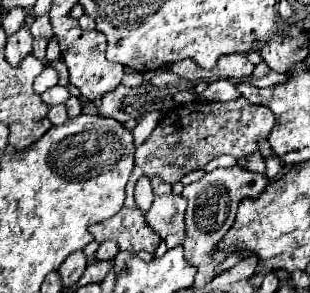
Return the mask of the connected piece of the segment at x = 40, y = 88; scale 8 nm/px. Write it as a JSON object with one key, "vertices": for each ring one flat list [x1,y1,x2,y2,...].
{"vertices":[[47,65,43,73,35,79,35,93,45,93,49,87,57,85,57,81,59,81,59,73,51,65]]}

